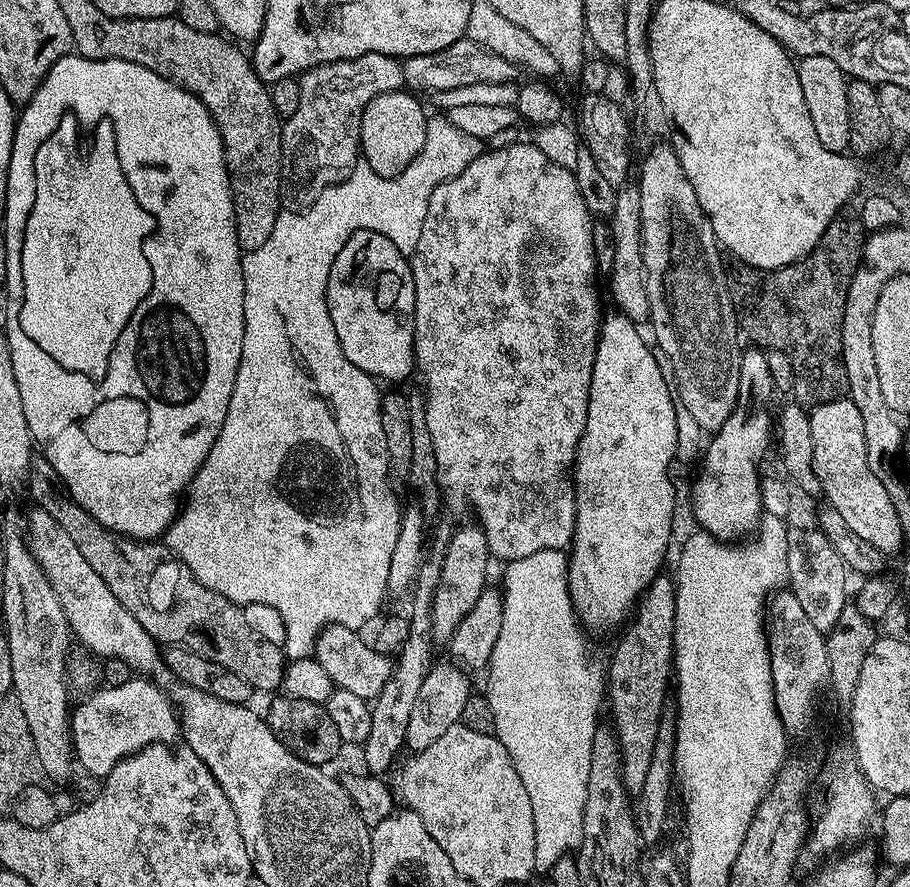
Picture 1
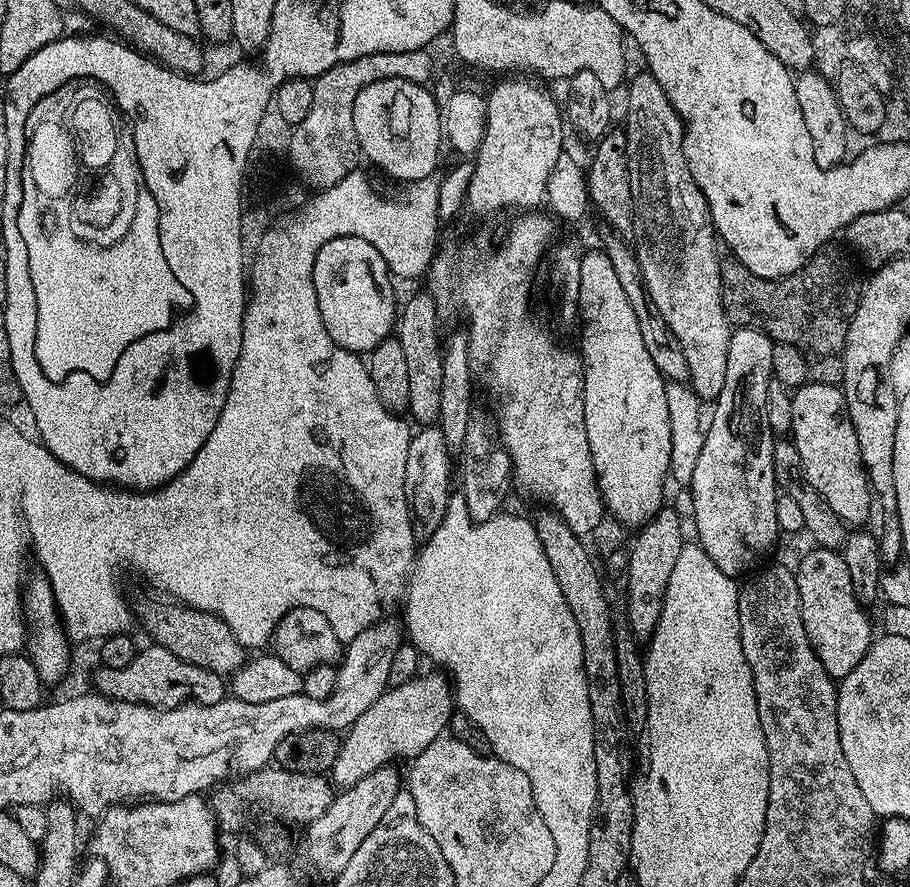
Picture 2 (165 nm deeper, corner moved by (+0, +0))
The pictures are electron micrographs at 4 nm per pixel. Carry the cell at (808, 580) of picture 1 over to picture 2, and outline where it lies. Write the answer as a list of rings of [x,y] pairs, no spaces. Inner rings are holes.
[[[819,546],[809,547],[809,552],[800,560],[800,568],[795,569],[798,582],[798,598],[802,606],[802,626],[806,626],[806,638],[810,638],[810,646],[816,651],[816,656],[822,666],[831,674],[833,680],[839,682],[852,670],[870,650],[874,633],[872,624],[868,621],[865,605],[860,603],[854,594],[854,585],[850,582],[850,570],[846,570],[846,562],[839,551]]]

